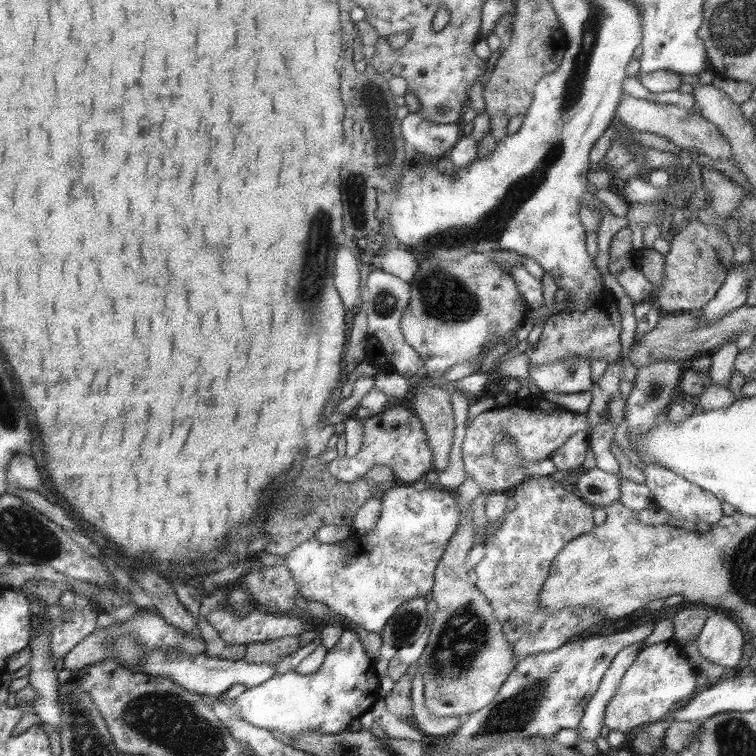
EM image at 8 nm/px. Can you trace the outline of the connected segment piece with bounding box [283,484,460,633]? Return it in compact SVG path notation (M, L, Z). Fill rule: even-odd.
M403 484L402 486L396 486L395 488L389 488L380 498L380 511L375 527L366 535L360 536L352 533L351 537L347 541L342 540L341 542L334 544L321 544L317 542L312 535L308 540L295 546L295 548L289 552L289 555L285 555L283 566L285 566L285 568L287 568L287 572L291 574L291 580L297 584L297 592L299 592L306 601L319 602L319 604L323 604L327 610L333 612L335 615L338 614L343 616L344 619L347 619L351 624L355 624L355 626L360 627L363 631L367 630L367 632L379 633L380 630L383 629L385 622L389 619L389 616L392 616L393 612L395 612L403 602L406 602L406 600L413 597L428 598L433 584L433 574L437 566L437 562L441 559L445 545L447 545L447 542L451 539L451 535L457 528L459 515L460 510L459 507L457 507L457 501L447 491L440 491L431 487L417 491L410 486L410 484Z

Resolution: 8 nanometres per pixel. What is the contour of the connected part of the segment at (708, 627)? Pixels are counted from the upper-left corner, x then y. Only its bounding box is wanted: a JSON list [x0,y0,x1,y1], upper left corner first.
[693,612,743,671]

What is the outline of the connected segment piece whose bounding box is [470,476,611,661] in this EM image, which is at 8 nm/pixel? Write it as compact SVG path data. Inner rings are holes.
M550 476L526 477L508 495L509 508L499 523L485 533L483 558L470 572L473 586L488 600L493 617L501 622L503 636L519 661L529 655L552 651L583 635L599 634L599 630L611 622L601 620L601 616L587 608L563 608L551 614L537 608L541 585L555 556L565 544L595 526L591 505L564 490L561 483Z

